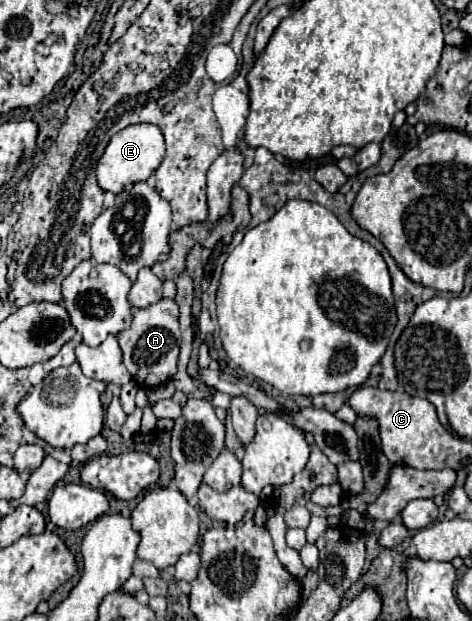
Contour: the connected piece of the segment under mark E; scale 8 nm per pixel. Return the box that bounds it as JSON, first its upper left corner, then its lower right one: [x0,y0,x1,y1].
[96,123,166,195]

